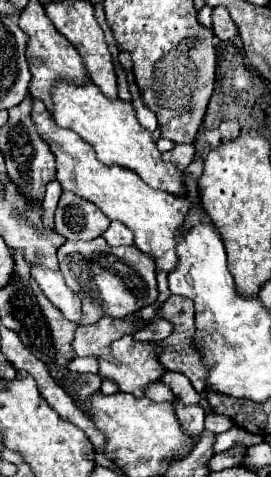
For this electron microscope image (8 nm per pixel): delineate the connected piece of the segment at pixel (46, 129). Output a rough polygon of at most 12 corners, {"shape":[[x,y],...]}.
{"shape":[[37,99],[57,179],[135,235],[157,273],[177,265],[193,203],[103,165]]}

